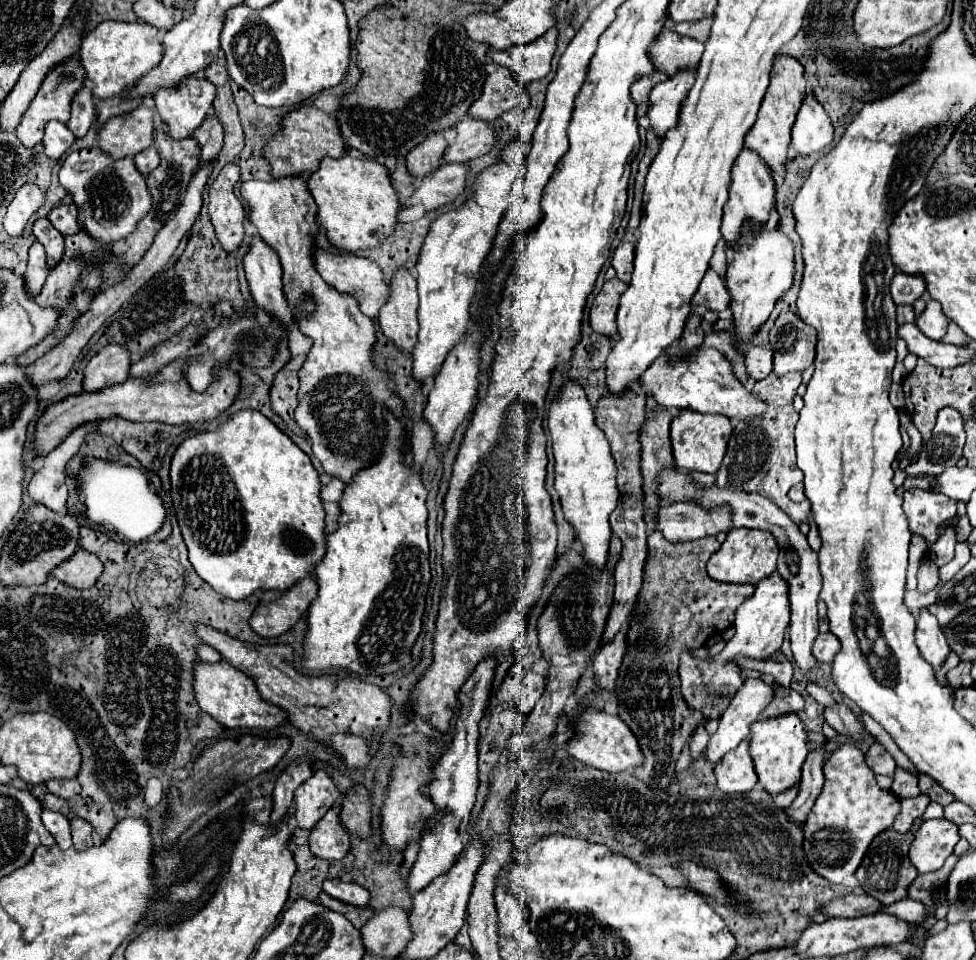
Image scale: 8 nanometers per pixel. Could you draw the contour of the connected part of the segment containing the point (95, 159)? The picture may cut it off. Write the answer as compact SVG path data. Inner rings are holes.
M86 147L80 151L72 151L62 163L58 175L62 187L72 195L74 205L80 209L82 229L102 245L108 245L130 235L136 229L138 221L150 211L152 195L146 187L146 175L156 169L158 163L160 157L154 147L144 149L134 159L124 157L118 161L106 153L100 153L98 147Z

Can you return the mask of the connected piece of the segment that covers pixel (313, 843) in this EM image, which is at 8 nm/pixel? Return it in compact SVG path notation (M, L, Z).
M334 805L310 831L310 851L320 859L342 859L350 851L348 831L340 825L340 805Z

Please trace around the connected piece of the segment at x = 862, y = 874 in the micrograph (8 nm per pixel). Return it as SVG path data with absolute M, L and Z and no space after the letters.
M916 819L914 825L912 825L912 831L908 835L896 833L894 829L888 829L884 833L880 833L874 839L874 843L870 845L866 857L862 859L862 863L860 863L858 871L856 871L856 879L860 881L860 887L864 889L864 893L874 897L882 905L892 905L892 903L896 903L900 899L906 899L912 881L918 877L916 867L912 867L912 863L908 859L908 849L910 849L910 843L914 839L914 831L918 831L920 825L922 823L918 823L918 819Z

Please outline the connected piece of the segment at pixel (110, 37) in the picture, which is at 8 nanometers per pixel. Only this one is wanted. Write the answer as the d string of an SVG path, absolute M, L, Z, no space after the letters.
M102 21L90 33L82 37L80 59L88 73L88 79L94 83L92 95L106 99L118 95L132 85L136 85L150 69L160 63L162 43L158 39L158 29L148 23L120 23L120 21Z

